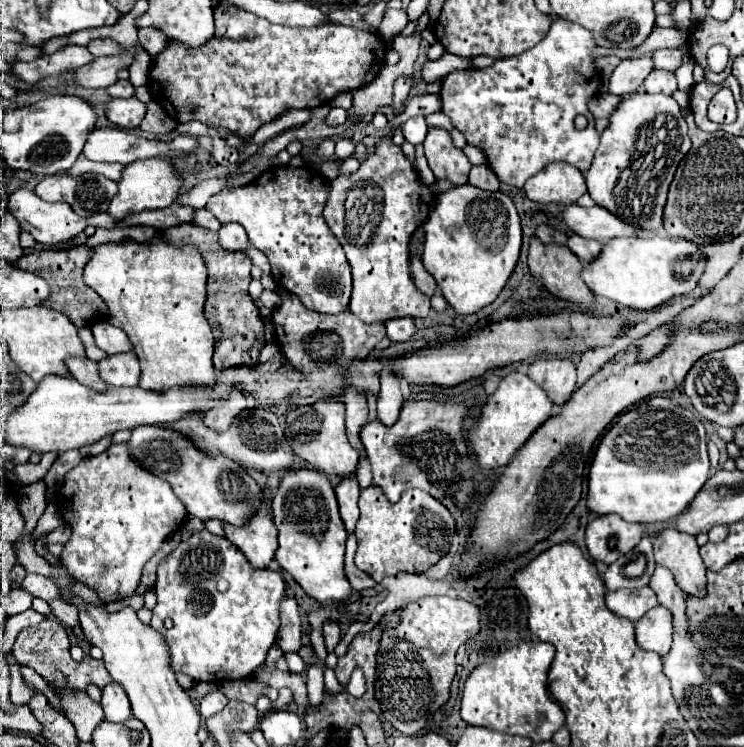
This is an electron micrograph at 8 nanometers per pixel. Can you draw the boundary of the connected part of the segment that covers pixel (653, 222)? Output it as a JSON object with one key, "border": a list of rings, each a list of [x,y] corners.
{"border":[[[635,94],[619,102],[617,110],[609,118],[609,128],[601,134],[601,144],[595,152],[591,168],[585,172],[587,192],[597,206],[609,210],[623,222],[637,226],[643,232],[657,232],[663,224],[663,206],[667,200],[667,188],[673,180],[673,174],[689,152],[691,140],[687,134],[687,122],[681,114],[681,106],[663,94]]]}

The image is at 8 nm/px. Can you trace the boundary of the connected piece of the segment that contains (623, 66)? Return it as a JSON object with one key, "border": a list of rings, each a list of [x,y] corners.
{"border":[[[651,54],[635,58],[635,60],[623,60],[613,70],[613,74],[609,76],[609,80],[607,80],[605,86],[607,86],[609,94],[615,94],[615,96],[623,96],[623,94],[635,92],[635,90],[641,88],[643,80],[651,72],[651,68],[653,68]]]}

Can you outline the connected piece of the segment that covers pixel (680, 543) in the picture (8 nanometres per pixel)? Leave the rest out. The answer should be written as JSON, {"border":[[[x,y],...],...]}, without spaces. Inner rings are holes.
{"border":[[[661,530],[655,540],[657,564],[669,568],[685,594],[705,596],[705,564],[699,556],[699,545],[695,536],[681,534],[679,530]]]}

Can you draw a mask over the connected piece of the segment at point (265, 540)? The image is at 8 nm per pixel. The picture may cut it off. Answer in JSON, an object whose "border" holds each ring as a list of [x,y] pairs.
{"border":[[[267,504],[243,528],[225,524],[225,538],[243,552],[253,568],[267,568],[277,550],[277,528],[267,512]]]}

